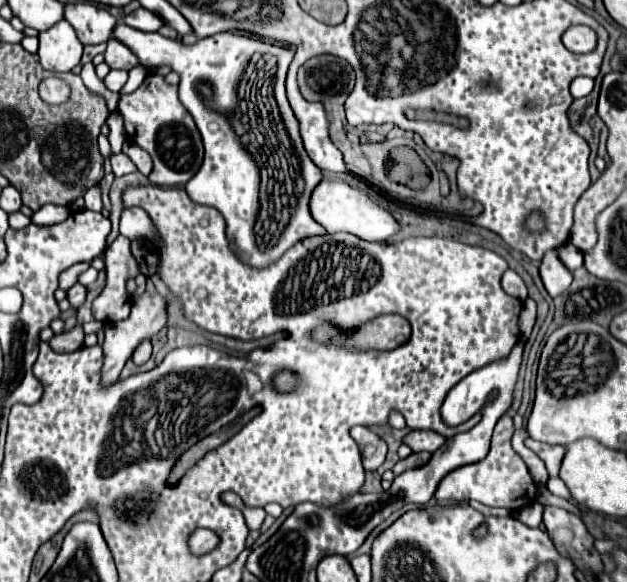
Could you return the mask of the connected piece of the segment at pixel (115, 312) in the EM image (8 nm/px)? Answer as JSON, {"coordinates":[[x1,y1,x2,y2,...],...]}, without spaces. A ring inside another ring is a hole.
{"coordinates":[[117,236,105,250,107,284,103,292,93,300,93,316,99,322,117,322,127,319,131,310,131,294,127,292,127,280,141,274,133,254,131,240]]}

